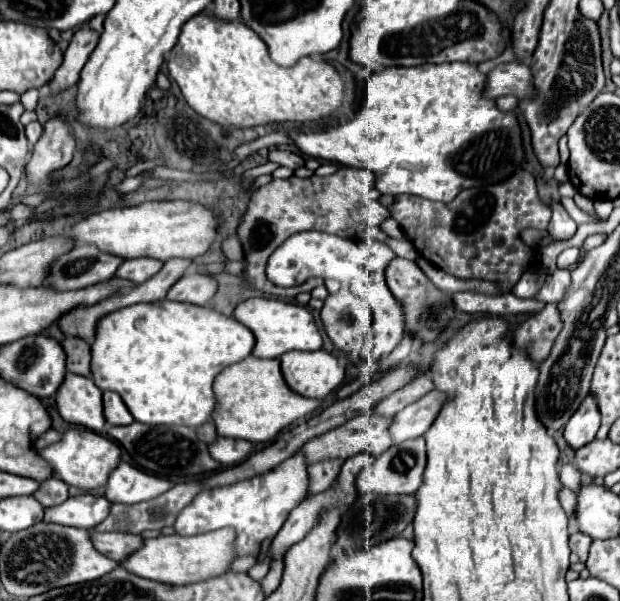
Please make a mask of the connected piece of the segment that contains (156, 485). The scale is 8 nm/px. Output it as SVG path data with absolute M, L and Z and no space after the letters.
M120 462L108 476L106 498L110 502L136 504L136 502L152 500L170 488L172 482L158 476L150 476L126 462Z

